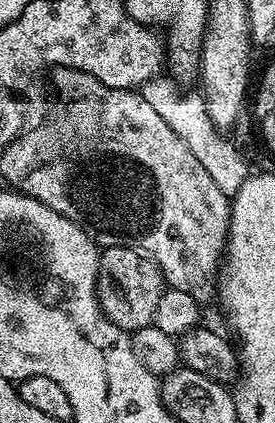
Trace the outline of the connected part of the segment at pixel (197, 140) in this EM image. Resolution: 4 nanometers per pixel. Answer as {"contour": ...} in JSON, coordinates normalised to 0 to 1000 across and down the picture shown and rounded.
{"contour":[[[578,182],[542,187],[509,208],[509,220],[524,229],[524,239],[538,239],[538,248],[553,248],[553,258],[567,258],[567,267],[582,267],[582,277],[596,277],[596,286],[611,286],[625,314],[640,314],[655,324],[655,333],[669,333],[669,343],[684,343],[684,352],[698,352],[713,381],[727,381],[727,390],[742,390],[742,400],[756,400],[756,418],[771,418],[771,428],[785,428],[800,456],[844,466],[873,447],[873,437],[887,437],[887,428],[909,421],[913,397],[895,397],[891,371],[822,331],[825,322],[796,310],[785,296],[771,296],[771,281],[749,265],[749,236],[716,213],[691,213],[705,210],[665,210],[629,187]]]}

